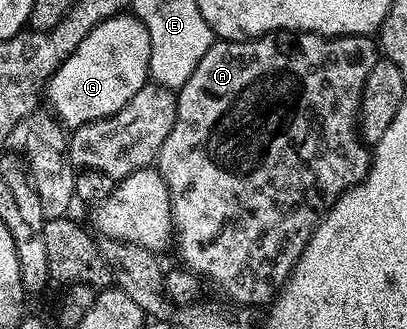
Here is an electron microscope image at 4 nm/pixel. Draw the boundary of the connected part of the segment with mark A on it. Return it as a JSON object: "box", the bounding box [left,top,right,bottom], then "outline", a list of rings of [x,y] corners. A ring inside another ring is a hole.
{"box":[155,32,378,307],"outline":[[[293,32],[291,35],[254,37],[247,41],[213,40],[210,51],[202,55],[202,63],[194,67],[194,75],[190,75],[190,79],[186,79],[184,86],[176,93],[174,127],[170,135],[166,135],[166,143],[162,143],[160,153],[155,159],[162,179],[170,191],[174,250],[180,256],[179,264],[183,268],[189,269],[205,282],[213,281],[228,296],[225,298],[237,305],[264,307],[275,298],[288,281],[302,251],[308,246],[321,217],[347,189],[353,189],[368,178],[372,159],[369,146],[360,139],[360,100],[366,87],[366,75],[374,71],[376,60],[378,45],[371,36],[321,37],[319,33]]]}

